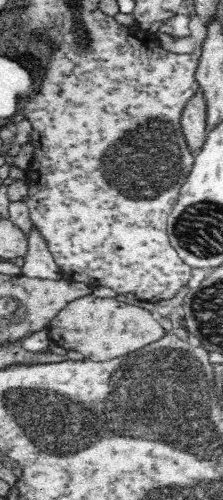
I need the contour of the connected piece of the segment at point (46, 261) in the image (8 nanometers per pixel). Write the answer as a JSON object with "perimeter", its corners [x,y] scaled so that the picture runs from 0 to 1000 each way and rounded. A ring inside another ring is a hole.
{"perimeter":[[[143,446],[143,450],[139,462],[130,462],[130,502],[103,516],[108,524],[90,534],[94,546],[121,554],[184,558],[283,558],[193,462],[175,460],[157,448]]]}

